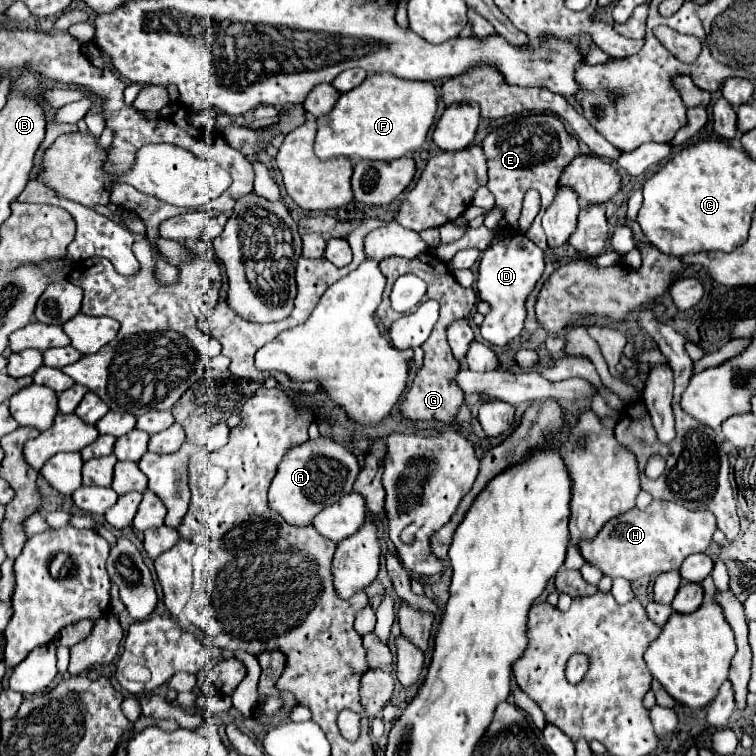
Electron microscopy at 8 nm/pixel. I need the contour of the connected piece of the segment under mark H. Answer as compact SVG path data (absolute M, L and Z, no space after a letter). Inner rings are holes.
M653 501L647 509L629 509L615 519L611 519L593 541L583 541L579 551L583 559L603 571L603 575L615 579L623 577L627 581L641 579L645 575L659 575L665 571L675 571L681 567L685 557L693 553L703 553L711 545L711 537L715 533L715 515L709 509L691 509L672 501Z

